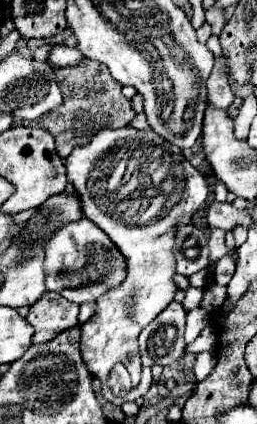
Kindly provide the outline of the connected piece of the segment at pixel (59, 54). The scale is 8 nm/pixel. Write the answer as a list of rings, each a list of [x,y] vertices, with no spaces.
[[[59,44],[59,46],[53,48],[53,52],[51,52],[51,56],[49,56],[49,64],[57,66],[57,68],[61,68],[61,66],[75,66],[75,64],[79,64],[83,58],[85,58],[85,56],[83,56],[77,48],[69,48],[69,46],[65,46],[65,44]]]

